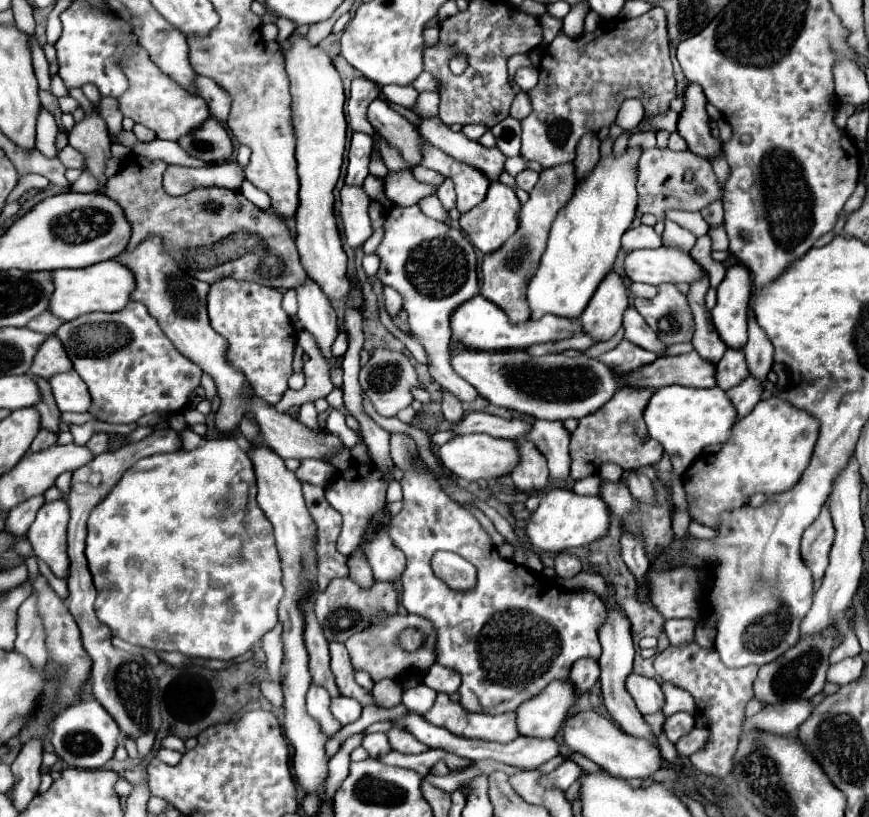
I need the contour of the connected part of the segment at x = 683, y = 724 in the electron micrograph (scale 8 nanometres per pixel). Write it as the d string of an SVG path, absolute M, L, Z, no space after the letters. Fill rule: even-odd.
M675 713L675 715L667 717L667 721L663 725L665 735L671 743L675 743L679 737L687 735L693 727L695 727L695 717L689 713Z

